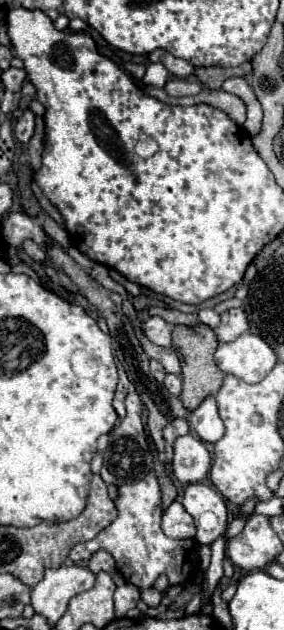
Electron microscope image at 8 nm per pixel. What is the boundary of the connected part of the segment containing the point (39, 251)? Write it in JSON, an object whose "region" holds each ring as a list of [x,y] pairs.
{"region":[[[26,239],[22,247],[24,247],[24,251],[26,251],[34,261],[38,261],[38,263],[42,263],[42,261],[46,259],[46,251],[44,251],[44,247],[36,245],[32,239]]]}

